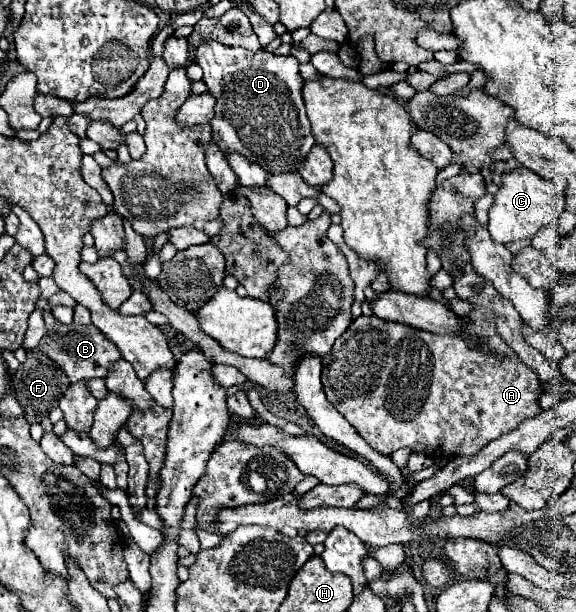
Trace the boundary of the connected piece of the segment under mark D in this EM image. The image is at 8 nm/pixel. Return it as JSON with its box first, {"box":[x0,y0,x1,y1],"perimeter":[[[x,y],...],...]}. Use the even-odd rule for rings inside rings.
{"box":[195,40,315,174],"perimeter":[[[213,40],[201,42],[195,50],[195,62],[203,68],[203,82],[207,90],[215,96],[215,118],[209,122],[213,128],[213,140],[217,140],[217,148],[225,152],[237,152],[249,162],[259,164],[269,174],[281,172],[299,172],[301,164],[305,164],[305,156],[309,154],[311,146],[315,144],[311,126],[305,114],[305,104],[301,96],[301,88],[305,80],[299,74],[299,62],[295,56],[277,56],[265,50],[249,52],[245,48],[229,48],[217,44]]]}

